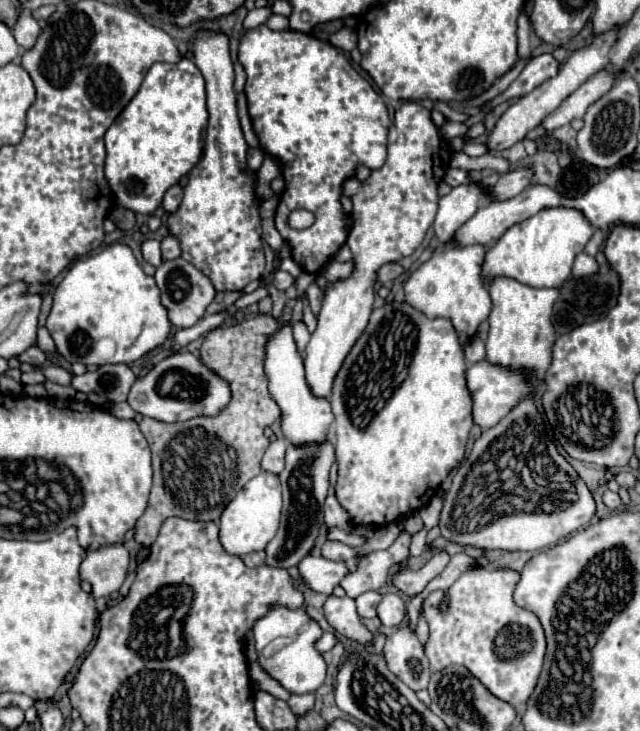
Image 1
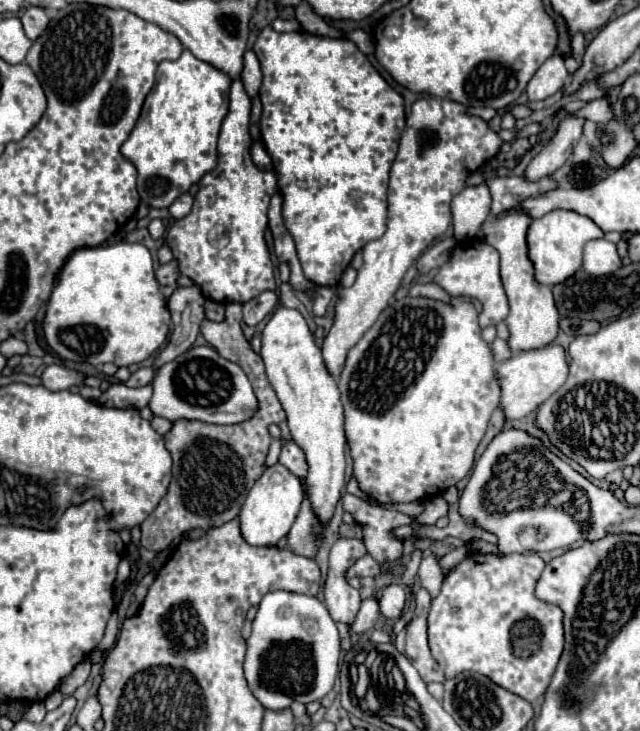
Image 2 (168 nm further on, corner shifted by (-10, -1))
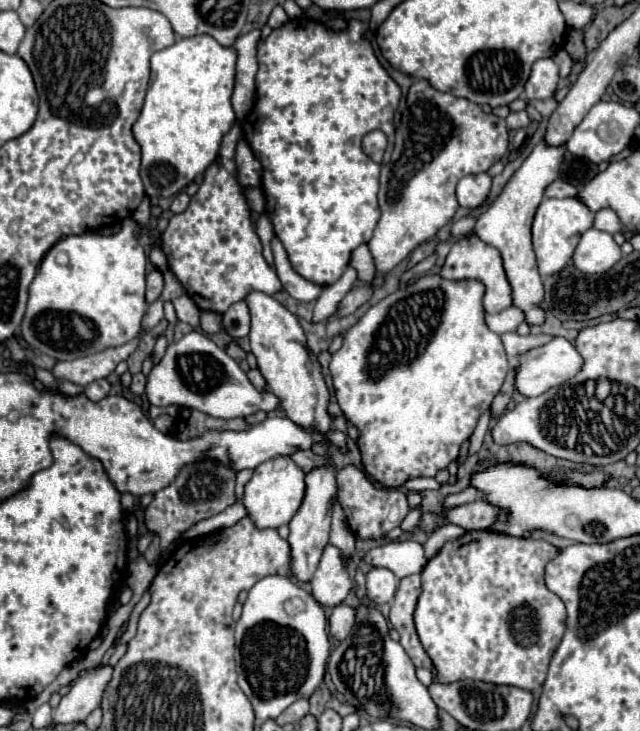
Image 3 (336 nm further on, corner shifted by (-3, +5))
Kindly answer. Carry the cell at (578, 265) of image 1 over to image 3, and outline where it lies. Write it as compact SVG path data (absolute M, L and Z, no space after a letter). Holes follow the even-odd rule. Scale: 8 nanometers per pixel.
M589 228L573 254L573 266L585 274L601 274L609 270L621 258L621 248L615 244L613 236L595 228Z

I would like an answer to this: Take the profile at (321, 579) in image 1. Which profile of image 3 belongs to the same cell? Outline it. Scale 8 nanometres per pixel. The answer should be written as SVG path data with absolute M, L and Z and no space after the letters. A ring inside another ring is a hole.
M397 540L377 548L371 548L365 556L369 566L379 566L391 570L397 578L405 578L411 574L421 574L427 564L423 556L423 546L413 540Z

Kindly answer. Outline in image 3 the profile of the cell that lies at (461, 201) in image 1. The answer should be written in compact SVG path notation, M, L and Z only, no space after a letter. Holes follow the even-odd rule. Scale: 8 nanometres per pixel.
M473 174L465 176L457 184L457 202L461 208L477 208L485 202L491 190L491 176L483 174Z

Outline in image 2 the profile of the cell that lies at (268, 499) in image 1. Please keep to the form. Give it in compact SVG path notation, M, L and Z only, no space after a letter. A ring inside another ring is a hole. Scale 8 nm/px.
M282 464L266 468L264 474L252 486L238 516L244 540L252 546L278 544L278 540L290 532L290 526L298 516L302 500L304 500L304 488L298 476L294 476L288 468L282 468Z

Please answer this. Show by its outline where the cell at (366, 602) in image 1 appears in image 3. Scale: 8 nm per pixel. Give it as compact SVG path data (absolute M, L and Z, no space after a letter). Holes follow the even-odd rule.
M339 604L333 608L333 614L329 616L329 632L337 640L343 640L349 636L351 628L355 626L355 614L357 610L347 604Z

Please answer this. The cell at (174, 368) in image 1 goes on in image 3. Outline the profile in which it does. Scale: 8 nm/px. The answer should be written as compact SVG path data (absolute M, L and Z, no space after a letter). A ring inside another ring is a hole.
M189 332L177 342L169 342L165 356L147 376L145 394L153 406L185 406L205 412L215 418L237 418L251 416L253 412L271 412L279 408L279 398L275 394L259 392L253 388L239 364L219 348L211 338L201 332Z

